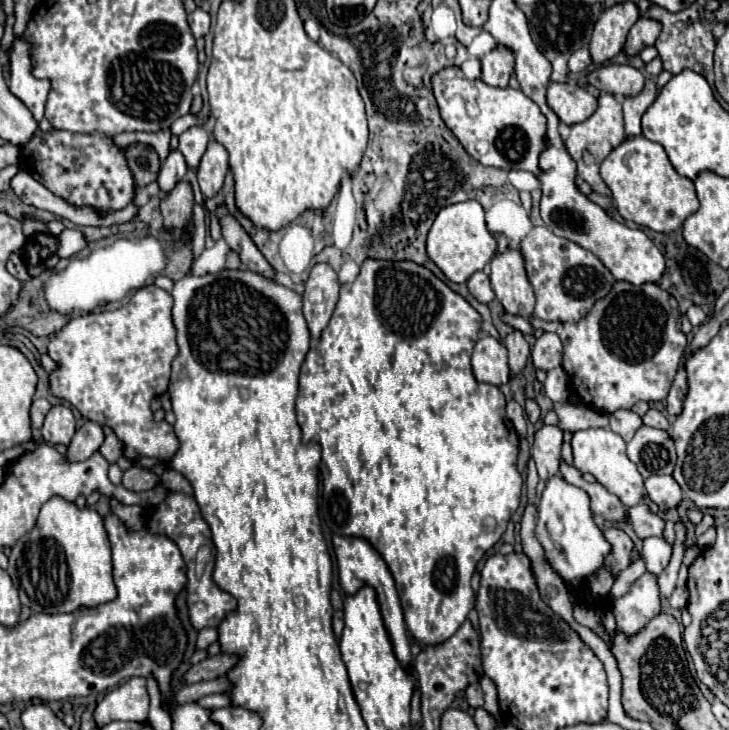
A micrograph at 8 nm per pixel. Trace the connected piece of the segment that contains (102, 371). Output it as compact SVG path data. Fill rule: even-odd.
M144 286L134 296L132 302L124 308L100 314L84 314L72 318L58 334L50 338L48 354L58 362L58 370L50 374L50 390L54 396L68 400L78 412L98 424L106 424L114 430L122 442L122 454L130 462L140 458L158 458L170 462L178 452L180 442L174 434L174 428L166 422L156 422L150 410L150 402L156 396L162 396L168 390L170 364L176 358L176 330L172 328L172 296L158 286Z

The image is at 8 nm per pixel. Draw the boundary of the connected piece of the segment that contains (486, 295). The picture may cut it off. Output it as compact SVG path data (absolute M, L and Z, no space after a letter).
M484 270L480 272L474 272L470 278L468 278L468 292L482 304L488 304L494 300L494 292L492 292L492 286L490 286L490 278Z

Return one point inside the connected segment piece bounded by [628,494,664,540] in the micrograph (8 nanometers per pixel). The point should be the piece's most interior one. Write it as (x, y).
(645, 523)

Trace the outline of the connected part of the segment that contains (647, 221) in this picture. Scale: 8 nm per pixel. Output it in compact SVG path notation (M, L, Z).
M644 136L626 138L618 148L614 148L602 162L600 174L612 190L620 216L654 232L672 232L682 228L684 220L700 206L692 180L680 176L672 168L664 148Z

